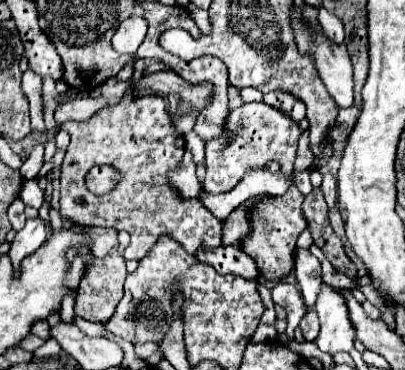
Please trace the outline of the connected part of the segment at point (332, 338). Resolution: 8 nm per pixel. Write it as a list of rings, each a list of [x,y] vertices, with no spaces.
[[[322,282],[316,296],[314,312],[320,318],[320,336],[316,344],[322,352],[336,354],[354,348],[354,324],[350,322],[346,298],[342,298],[340,290]]]

